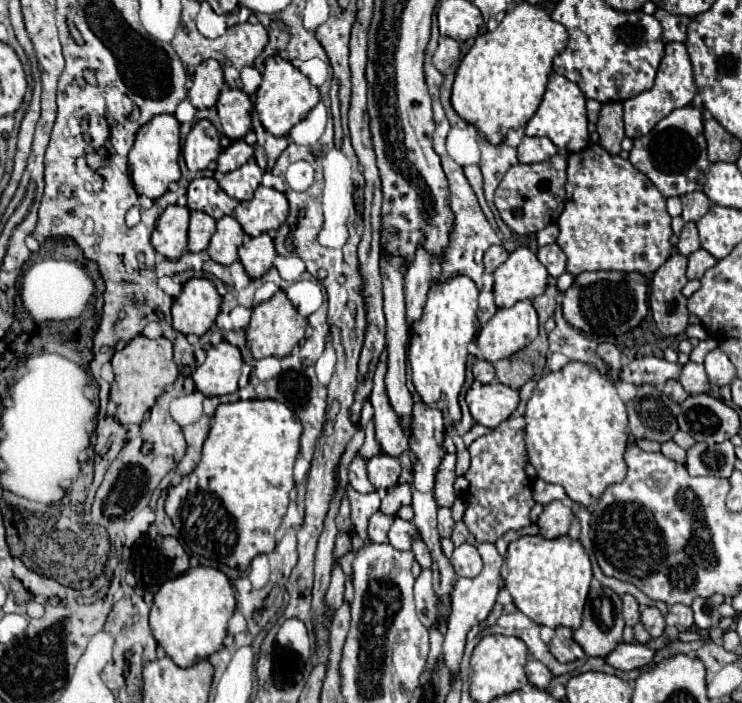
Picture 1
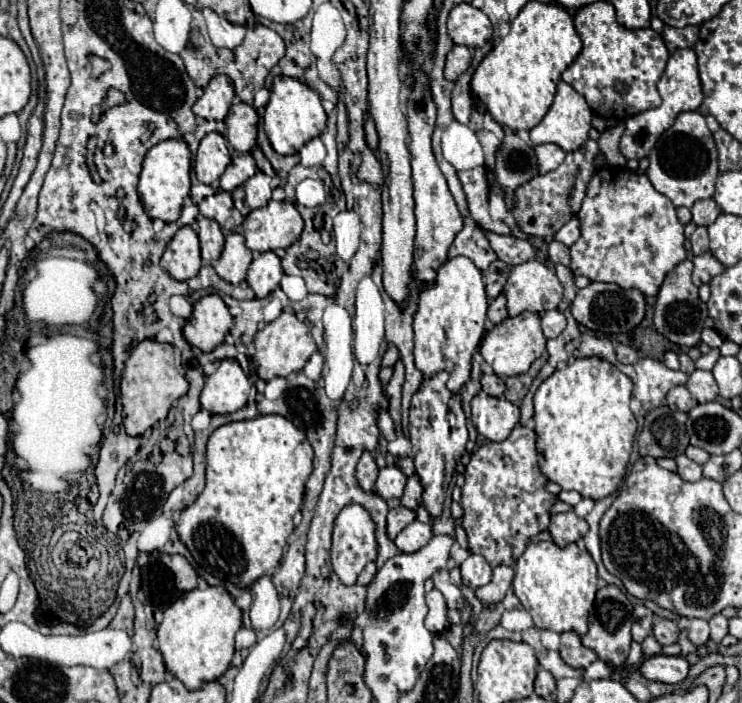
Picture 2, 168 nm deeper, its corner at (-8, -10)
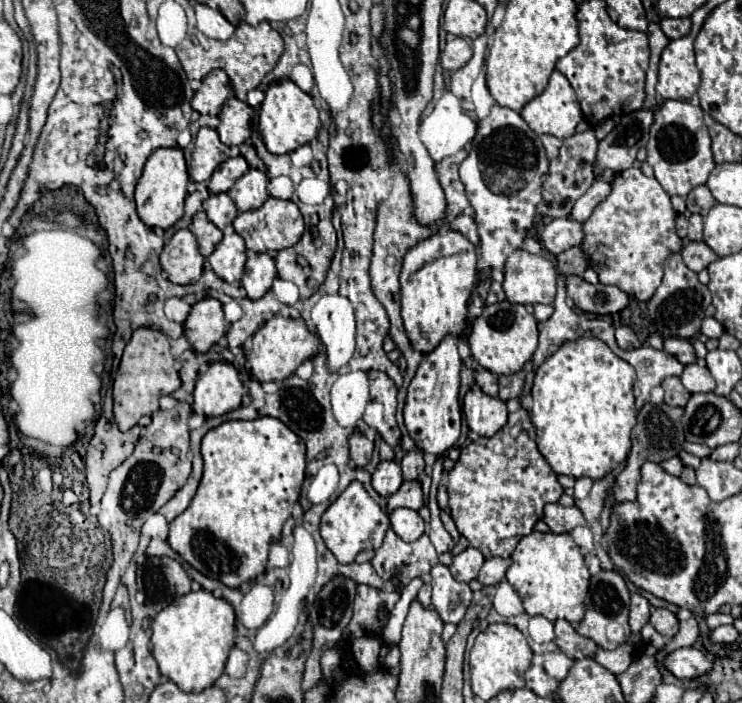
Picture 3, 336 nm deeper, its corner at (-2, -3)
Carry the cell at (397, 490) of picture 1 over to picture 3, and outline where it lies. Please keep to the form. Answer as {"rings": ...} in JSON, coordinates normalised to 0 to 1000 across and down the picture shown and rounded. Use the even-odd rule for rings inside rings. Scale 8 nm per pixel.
{"rings":[[[550,642],[542,656],[542,673],[544,673],[544,681],[555,684],[555,681],[563,681],[571,670],[571,653],[569,653],[569,642]]]}

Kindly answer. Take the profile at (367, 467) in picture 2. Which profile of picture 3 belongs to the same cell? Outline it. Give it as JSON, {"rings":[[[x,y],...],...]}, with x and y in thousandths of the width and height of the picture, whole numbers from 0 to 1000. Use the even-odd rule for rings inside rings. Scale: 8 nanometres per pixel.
{"rings":[[[477,613],[469,624],[469,633],[472,633],[472,653],[482,661],[482,664],[491,664],[496,661],[499,650],[501,650],[501,627],[485,616],[485,613]]]}

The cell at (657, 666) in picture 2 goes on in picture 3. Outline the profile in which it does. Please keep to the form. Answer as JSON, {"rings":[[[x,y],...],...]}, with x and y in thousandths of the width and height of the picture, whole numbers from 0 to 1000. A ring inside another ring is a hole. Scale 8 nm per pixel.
{"rings":[[[925,920],[925,923],[914,923],[914,926],[903,929],[895,937],[895,946],[914,966],[938,966],[938,963],[954,960],[957,949],[962,943],[938,920]]]}

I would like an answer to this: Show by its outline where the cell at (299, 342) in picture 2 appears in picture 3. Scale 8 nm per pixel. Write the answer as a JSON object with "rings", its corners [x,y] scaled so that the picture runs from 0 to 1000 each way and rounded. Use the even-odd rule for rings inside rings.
{"rings":[[[369,448],[364,451],[340,479],[340,499],[334,502],[334,516],[337,516],[337,531],[345,542],[377,542],[391,536],[407,514],[420,511],[429,502],[429,479],[420,477],[410,459],[410,454],[394,454],[394,451],[380,451]]]}

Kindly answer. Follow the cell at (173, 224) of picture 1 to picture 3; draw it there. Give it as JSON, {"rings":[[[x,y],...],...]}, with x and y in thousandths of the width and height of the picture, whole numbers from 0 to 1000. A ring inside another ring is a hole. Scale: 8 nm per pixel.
{"rings":[[[237,329],[235,337],[221,349],[216,377],[226,397],[237,405],[256,405],[270,397],[275,366],[267,357],[264,337],[251,329]]]}

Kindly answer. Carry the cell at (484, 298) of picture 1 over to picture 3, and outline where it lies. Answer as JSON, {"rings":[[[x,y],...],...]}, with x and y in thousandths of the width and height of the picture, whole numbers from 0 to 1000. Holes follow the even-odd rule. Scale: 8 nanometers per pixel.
{"rings":[[[663,400],[658,422],[655,422],[655,431],[671,431],[671,428],[679,428],[679,425],[682,425],[682,420],[677,414],[677,403],[674,400]]]}

